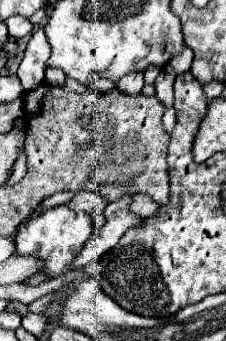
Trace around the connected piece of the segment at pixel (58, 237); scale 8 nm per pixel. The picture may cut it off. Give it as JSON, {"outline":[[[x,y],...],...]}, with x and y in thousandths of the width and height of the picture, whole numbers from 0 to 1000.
{"outline":[[[301,601],[195,613],[168,636],[142,636],[124,654],[88,666],[71,689],[71,742],[159,742],[159,754],[186,754],[204,765],[195,801],[257,812],[292,801],[292,777],[310,777],[310,765],[363,736],[363,718],[381,718],[407,677],[416,666],[389,625],[345,625]]]}

